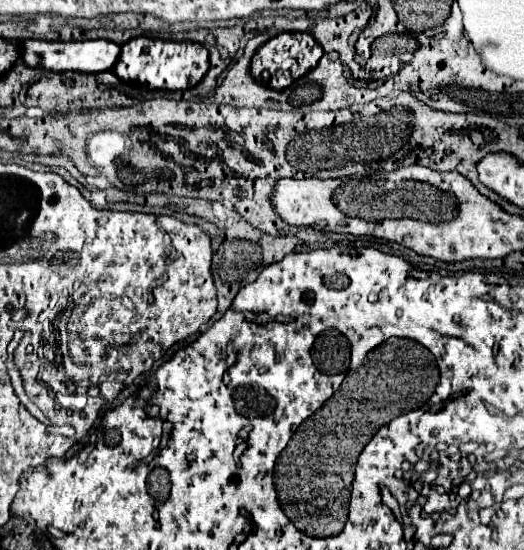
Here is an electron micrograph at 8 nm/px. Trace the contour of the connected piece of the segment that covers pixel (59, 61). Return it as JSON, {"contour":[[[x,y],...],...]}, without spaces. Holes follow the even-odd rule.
{"contour":[[[26,39],[18,41],[20,45],[20,59],[26,65],[44,67],[48,71],[82,71],[82,73],[102,73],[112,69],[112,65],[118,59],[120,47],[112,41],[98,39],[98,41],[38,41],[38,39]],[[38,55],[44,55],[42,61],[38,61]]]}

